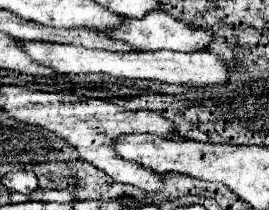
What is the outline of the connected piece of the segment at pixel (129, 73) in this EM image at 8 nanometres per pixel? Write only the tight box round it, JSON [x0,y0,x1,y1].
[18,42,228,86]

